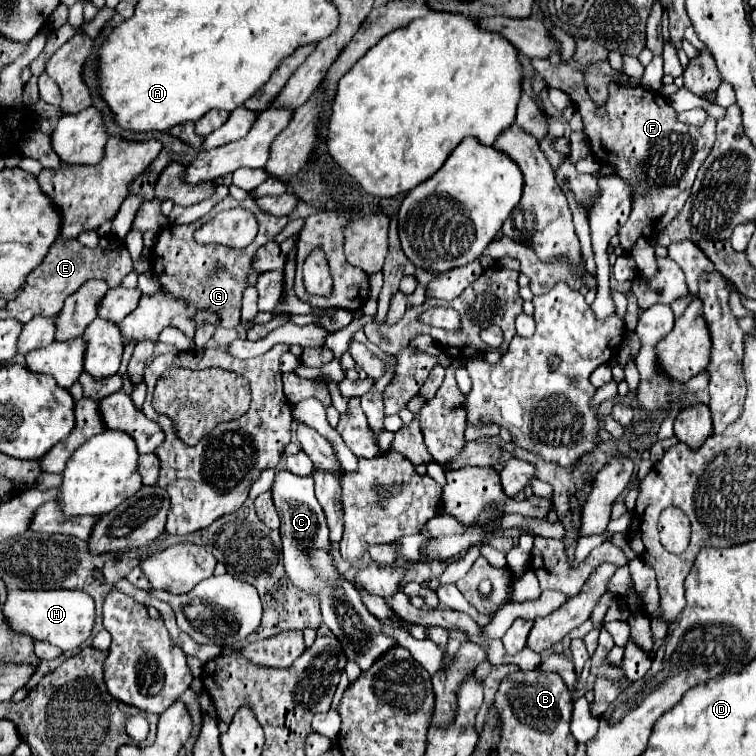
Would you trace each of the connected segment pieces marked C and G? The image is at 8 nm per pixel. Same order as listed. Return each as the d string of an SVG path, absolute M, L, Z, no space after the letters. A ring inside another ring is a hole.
M281 471L275 477L273 483L273 501L277 507L277 513L281 517L281 539L283 539L283 557L285 557L285 571L291 579L291 583L311 593L319 599L323 623L339 637L343 651L347 659L353 659L359 663L361 669L369 669L375 659L379 659L387 649L395 647L397 643L381 633L381 623L375 615L367 611L367 607L361 603L359 591L353 581L347 581L335 567L333 555L331 555L331 541L329 541L329 525L323 513L323 507L319 505L315 497L315 485L313 477L295 477L289 471Z
M227 195L223 201L219 201L203 219L187 223L187 225L169 225L167 231L159 233L155 247L151 249L151 267L153 275L157 277L161 289L155 295L143 295L139 301L139 307L119 323L123 329L123 341L127 343L129 339L143 341L143 339L153 339L157 341L157 335L163 327L175 325L179 327L191 341L195 339L195 333L201 325L213 325L213 327L235 327L239 325L239 315L241 315L241 299L243 291L249 285L255 285L259 271L253 269L253 257L259 247L265 243L273 241L283 227L287 225L287 215L285 217L275 217L271 213L265 213L263 209L257 207L253 199L245 201L235 201L231 195ZM233 207L245 207L253 211L259 223L259 233L255 241L245 247L245 249L231 249L225 245L201 245L193 239L193 233L199 229L205 221L213 219L217 213Z

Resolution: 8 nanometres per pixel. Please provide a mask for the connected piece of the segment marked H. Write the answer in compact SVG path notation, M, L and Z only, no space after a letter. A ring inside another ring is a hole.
M79 589L9 591L3 613L15 631L27 633L29 637L41 641L49 641L61 651L77 649L91 635L95 625L95 601Z

